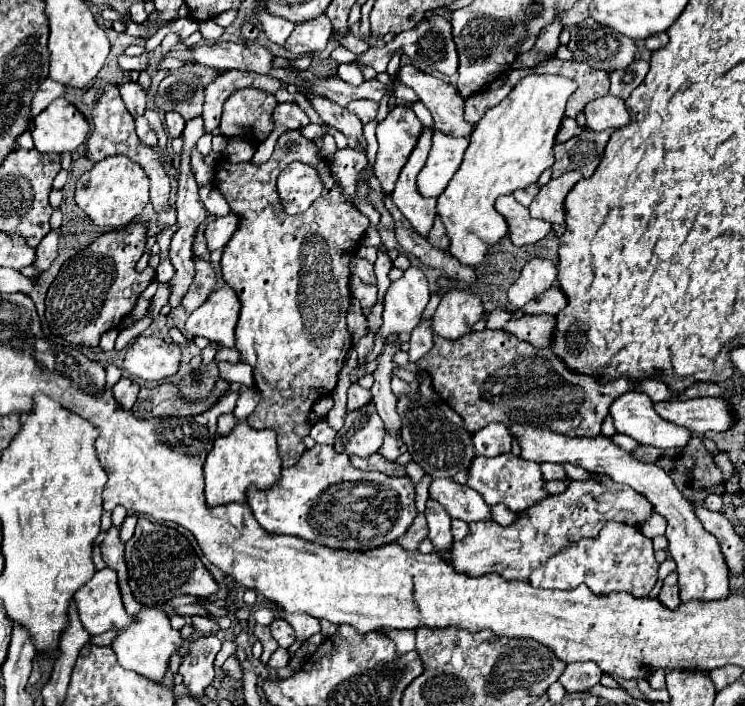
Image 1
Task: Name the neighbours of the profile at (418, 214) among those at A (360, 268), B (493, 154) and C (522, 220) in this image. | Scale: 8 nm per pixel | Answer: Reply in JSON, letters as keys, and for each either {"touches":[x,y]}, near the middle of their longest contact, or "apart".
{"A":"apart","B":{"touches":[436,207]},"C":"apart"}

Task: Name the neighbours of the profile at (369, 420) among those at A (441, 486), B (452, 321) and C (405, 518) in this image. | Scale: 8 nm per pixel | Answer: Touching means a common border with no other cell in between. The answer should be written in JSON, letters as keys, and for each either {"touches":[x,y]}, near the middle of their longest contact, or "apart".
{"A":"apart","B":"apart","C":{"touches":[340,452]}}

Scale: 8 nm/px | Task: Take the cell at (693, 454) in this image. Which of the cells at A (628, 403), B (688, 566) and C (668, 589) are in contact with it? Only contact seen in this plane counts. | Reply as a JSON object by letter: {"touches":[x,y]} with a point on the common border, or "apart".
{"A":{"touches":[667,448]},"B":{"touches":[665,473]},"C":"apart"}

